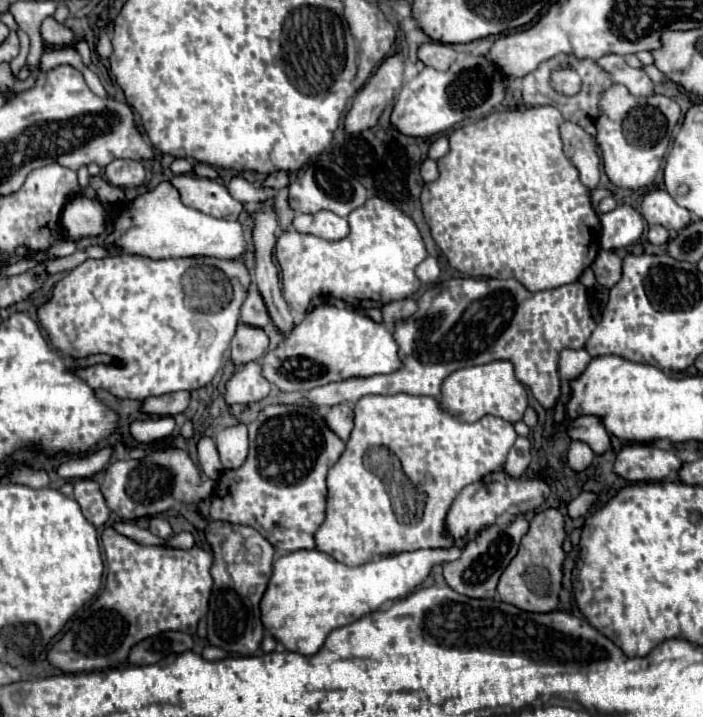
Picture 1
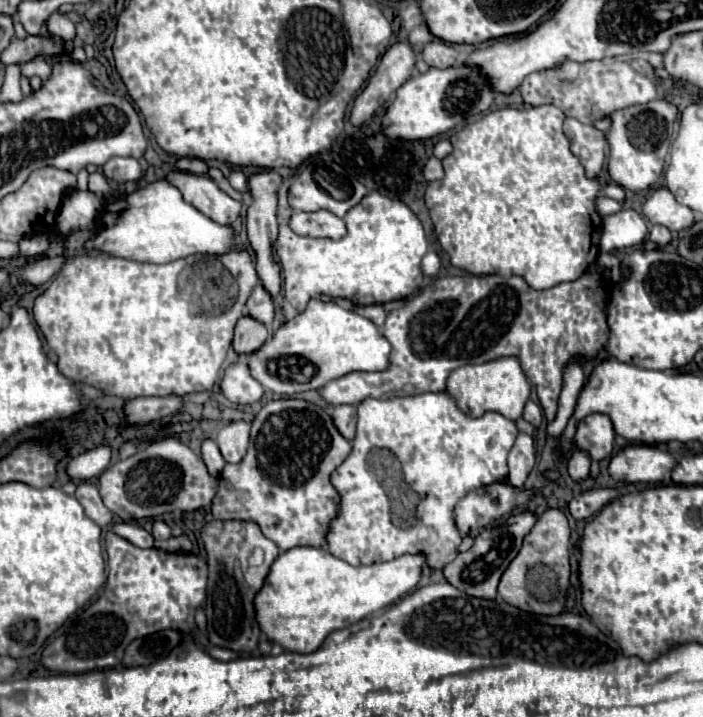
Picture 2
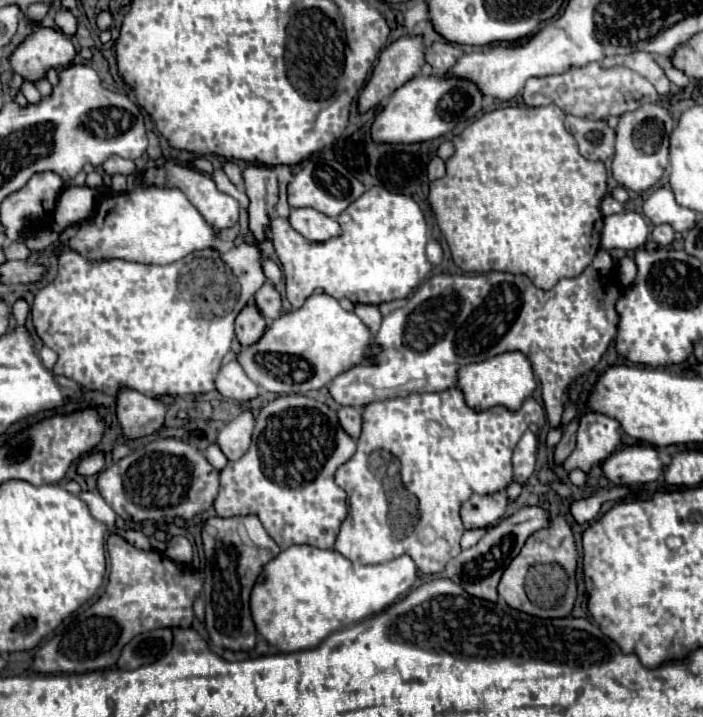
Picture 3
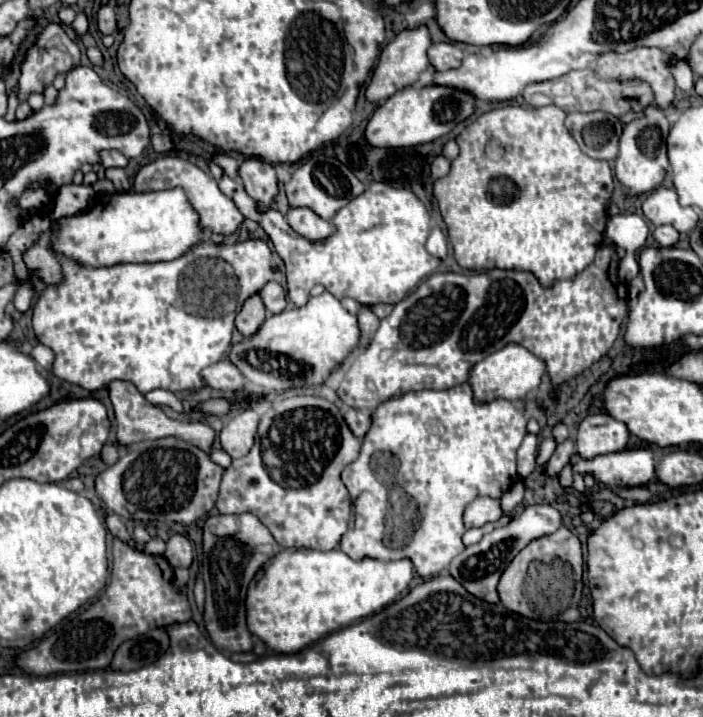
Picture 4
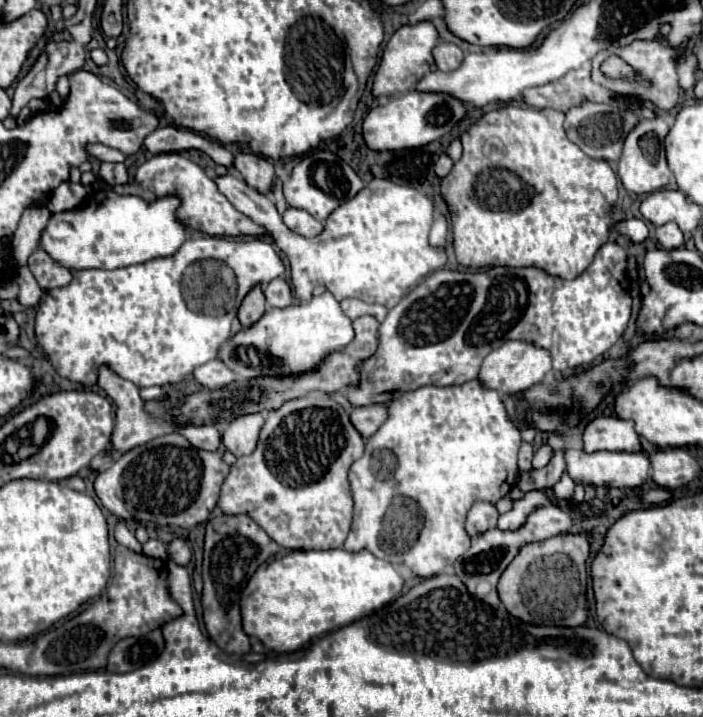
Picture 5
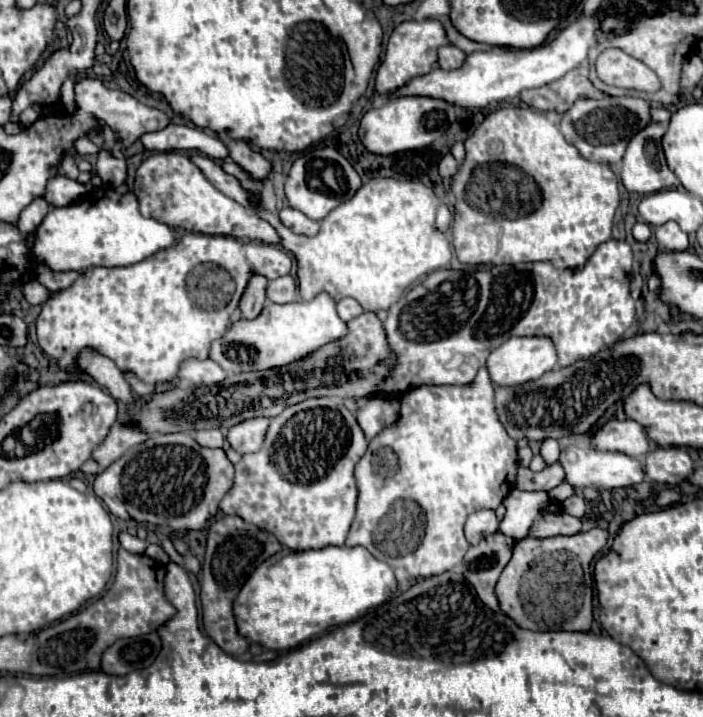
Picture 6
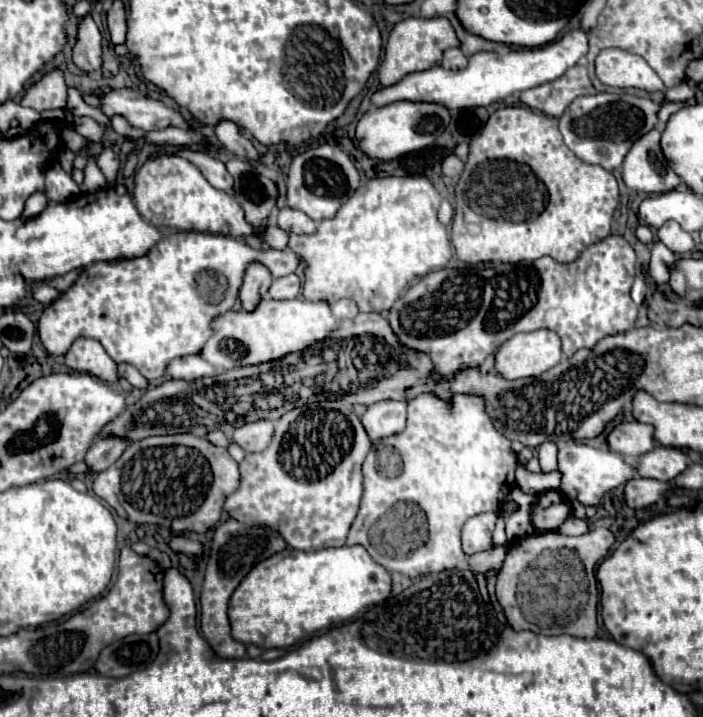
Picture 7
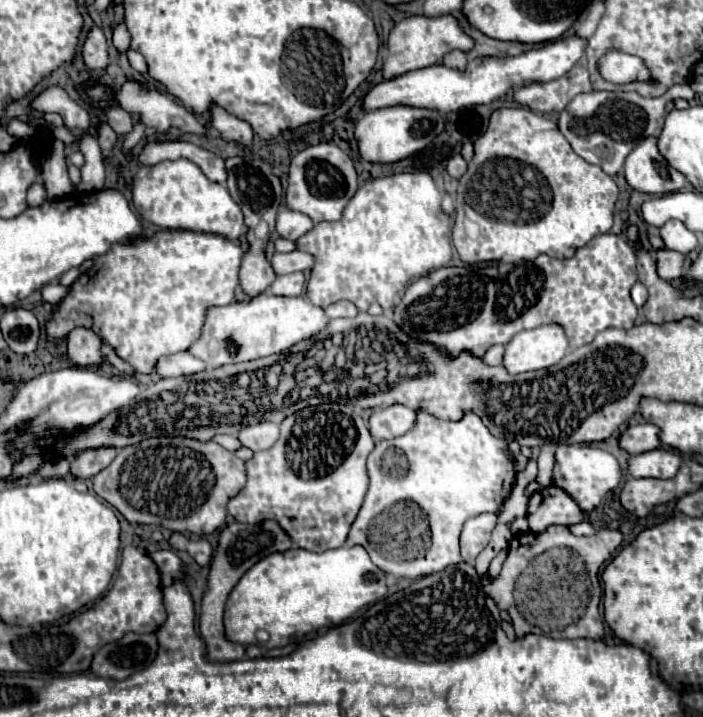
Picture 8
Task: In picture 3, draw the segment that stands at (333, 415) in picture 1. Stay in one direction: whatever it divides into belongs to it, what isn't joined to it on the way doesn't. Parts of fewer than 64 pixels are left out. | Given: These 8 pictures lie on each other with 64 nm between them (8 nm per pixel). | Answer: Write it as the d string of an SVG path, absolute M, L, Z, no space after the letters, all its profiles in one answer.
M344 406L344 408L338 410L340 426L354 440L360 436L360 422L362 422L360 414L362 414L362 408L356 408L356 406Z

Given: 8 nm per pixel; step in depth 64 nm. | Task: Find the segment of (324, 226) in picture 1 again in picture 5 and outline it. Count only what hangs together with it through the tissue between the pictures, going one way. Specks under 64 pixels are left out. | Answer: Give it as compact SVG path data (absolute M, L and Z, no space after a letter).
M288 208L284 212L284 224L294 230L296 234L302 236L318 236L324 230L324 224L320 220L316 220L312 214L308 214L306 210L298 210L298 208Z

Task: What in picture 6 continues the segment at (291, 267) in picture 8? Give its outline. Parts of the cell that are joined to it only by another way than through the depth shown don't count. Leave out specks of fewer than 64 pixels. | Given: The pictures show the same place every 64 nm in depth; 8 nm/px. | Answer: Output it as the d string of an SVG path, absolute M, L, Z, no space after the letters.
M184 234L182 240L172 246L172 250L164 250L164 254L154 254L144 262L122 268L88 268L72 286L50 294L36 318L38 344L58 362L58 368L70 374L84 372L78 366L78 356L84 348L90 348L110 358L120 372L134 372L144 384L172 382L178 378L182 362L188 358L208 358L212 342L226 334L230 314L236 310L238 300L254 274L272 280L286 276L290 268L290 256L274 244L238 242L228 236Z

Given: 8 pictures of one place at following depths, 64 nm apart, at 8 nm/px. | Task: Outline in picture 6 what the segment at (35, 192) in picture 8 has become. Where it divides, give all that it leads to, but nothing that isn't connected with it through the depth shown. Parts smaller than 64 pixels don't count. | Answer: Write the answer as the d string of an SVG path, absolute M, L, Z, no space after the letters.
M38 198L36 202L32 202L30 206L26 206L22 210L20 220L18 220L18 230L26 238L26 246L28 248L32 248L34 238L36 238L36 230L42 224L46 214L48 214L48 204L46 204L44 198Z

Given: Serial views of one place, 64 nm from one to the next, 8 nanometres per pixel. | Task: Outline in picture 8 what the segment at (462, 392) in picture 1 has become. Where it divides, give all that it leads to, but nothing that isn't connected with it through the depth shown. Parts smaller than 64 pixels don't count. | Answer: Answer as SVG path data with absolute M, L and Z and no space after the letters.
M538 326L516 334L504 350L502 366L508 374L544 370L558 364L568 352L568 340L560 326Z

